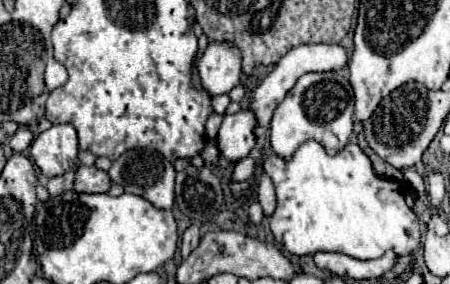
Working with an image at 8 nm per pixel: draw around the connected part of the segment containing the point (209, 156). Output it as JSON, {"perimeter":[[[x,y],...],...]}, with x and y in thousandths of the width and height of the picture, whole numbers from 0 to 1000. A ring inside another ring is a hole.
{"perimeter":[[[460,493],[460,500],[456,500],[456,521],[447,528],[447,556],[451,556],[460,577],[482,585],[487,542],[482,542],[482,528],[478,528],[478,493]]]}

